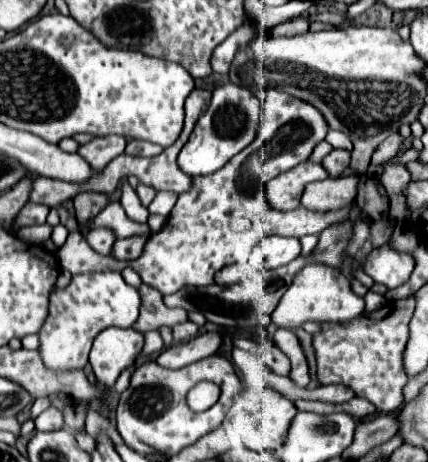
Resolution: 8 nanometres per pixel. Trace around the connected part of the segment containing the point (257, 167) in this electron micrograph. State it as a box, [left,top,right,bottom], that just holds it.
[58,90,348,294]

